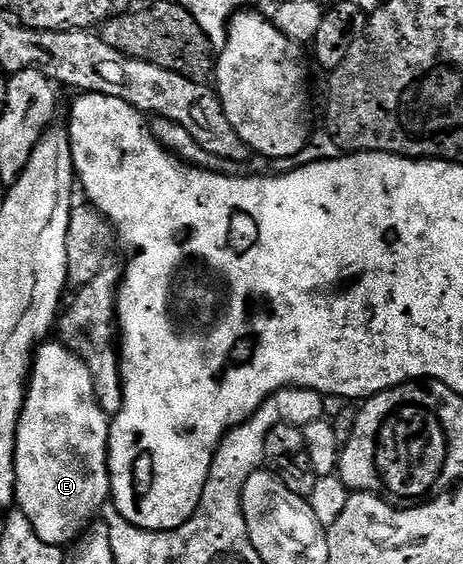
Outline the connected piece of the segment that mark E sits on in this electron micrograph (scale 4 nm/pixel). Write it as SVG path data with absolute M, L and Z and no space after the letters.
M59 342L48 343L41 343L36 350L32 361L32 370L28 377L28 391L24 393L24 409L20 415L18 430L16 431L16 504L26 514L26 518L30 520L34 530L37 531L38 538L42 542L67 546L101 515L104 505L109 503L112 490L112 483L108 477L108 430L110 418L97 404L94 382L90 378L88 368L80 361L79 356L75 356L70 349L65 348Z

